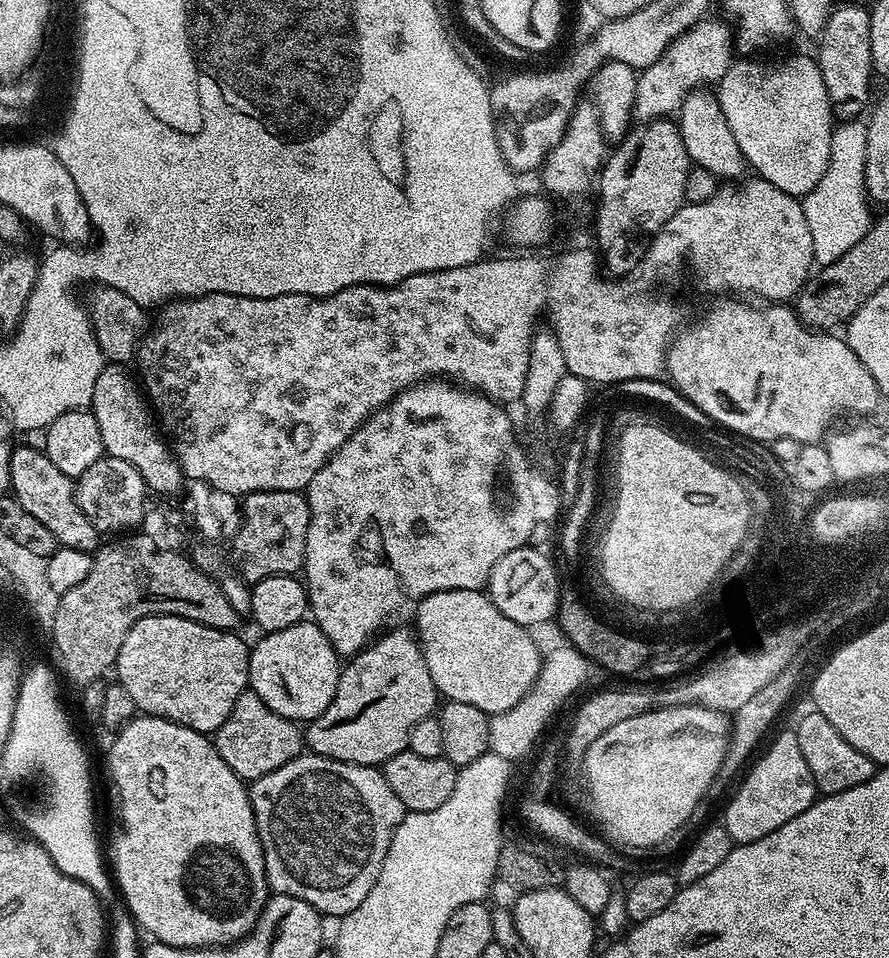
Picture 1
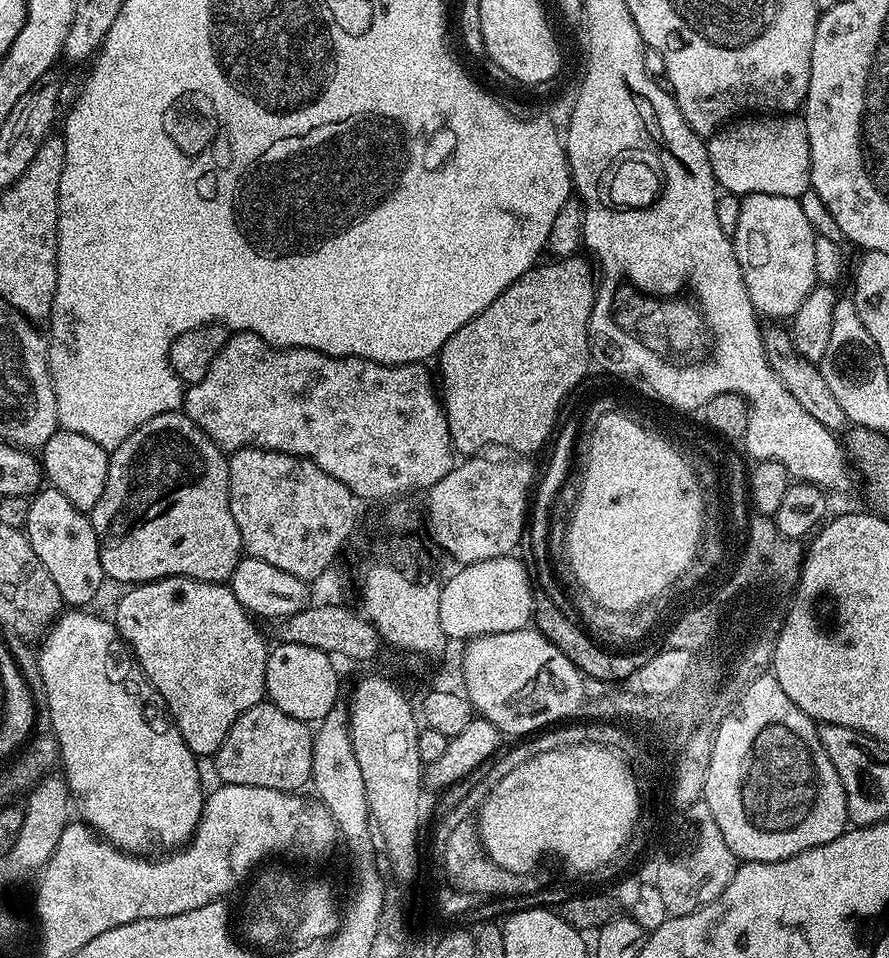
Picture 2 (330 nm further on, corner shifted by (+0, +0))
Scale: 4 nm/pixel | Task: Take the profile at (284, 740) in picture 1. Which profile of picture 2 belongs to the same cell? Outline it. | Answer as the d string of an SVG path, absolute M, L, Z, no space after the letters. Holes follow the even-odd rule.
M271 702L255 704L230 726L230 734L226 734L214 757L216 772L225 784L296 792L312 778L313 735L313 729L305 721L290 718L290 714L278 710Z

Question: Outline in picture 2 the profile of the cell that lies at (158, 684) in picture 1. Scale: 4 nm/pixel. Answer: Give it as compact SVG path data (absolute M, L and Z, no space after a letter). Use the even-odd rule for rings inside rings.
M168 576L164 580L137 584L125 592L128 593L116 604L117 632L135 656L144 678L163 698L188 749L197 758L215 757L226 734L230 734L230 726L266 696L266 662L270 648L264 645L264 636L256 629L257 621L240 605L238 598L234 598L227 583L212 584L209 580L191 580L188 576Z

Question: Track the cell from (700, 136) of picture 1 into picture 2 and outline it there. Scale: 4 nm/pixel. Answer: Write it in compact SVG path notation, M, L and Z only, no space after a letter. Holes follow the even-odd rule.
M750 194L740 201L738 230L734 230L732 245L750 294L750 302L761 317L773 316L773 321L791 318L802 302L817 287L818 273L814 262L814 242L818 235L801 201L795 196Z

